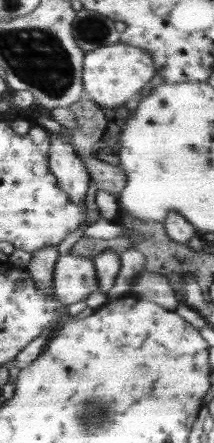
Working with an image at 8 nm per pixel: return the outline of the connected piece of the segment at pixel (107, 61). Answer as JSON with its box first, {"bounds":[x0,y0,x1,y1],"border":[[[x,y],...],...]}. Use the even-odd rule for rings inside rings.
{"bounds":[85,41,157,107],"border":[[[122,41],[87,52],[85,61],[85,89],[89,99],[102,107],[124,106],[132,97],[141,94],[144,87],[156,77],[157,66],[150,50],[126,44]]]}

